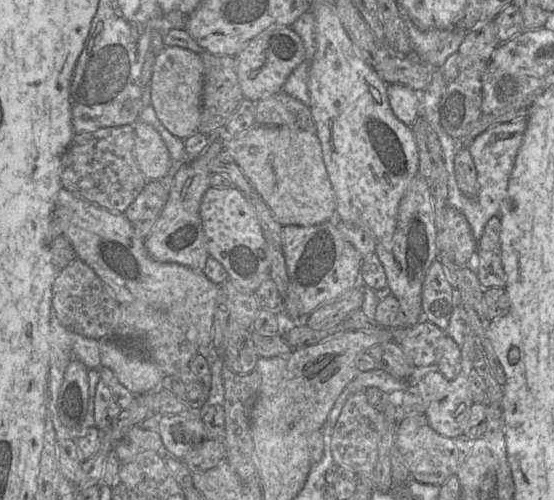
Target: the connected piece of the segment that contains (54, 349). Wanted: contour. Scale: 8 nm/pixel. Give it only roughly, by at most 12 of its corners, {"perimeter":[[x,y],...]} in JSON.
{"perimeter":[[50,316],[50,413],[57,439],[70,431],[58,416],[57,400],[73,359],[87,369],[101,367],[99,340],[65,328]]}

